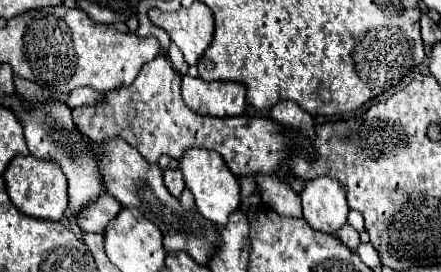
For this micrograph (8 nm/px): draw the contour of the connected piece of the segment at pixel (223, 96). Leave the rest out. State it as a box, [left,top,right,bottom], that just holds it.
[181,77,245,117]

